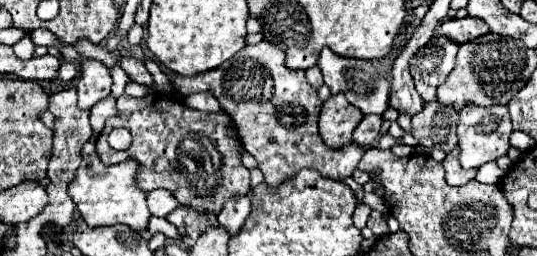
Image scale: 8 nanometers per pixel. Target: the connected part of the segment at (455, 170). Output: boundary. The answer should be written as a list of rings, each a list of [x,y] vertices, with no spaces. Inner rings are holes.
[[[453,149],[451,153],[447,153],[447,157],[443,159],[443,167],[445,167],[445,179],[449,185],[465,185],[473,181],[477,175],[477,169],[465,171],[459,165],[459,149]]]

